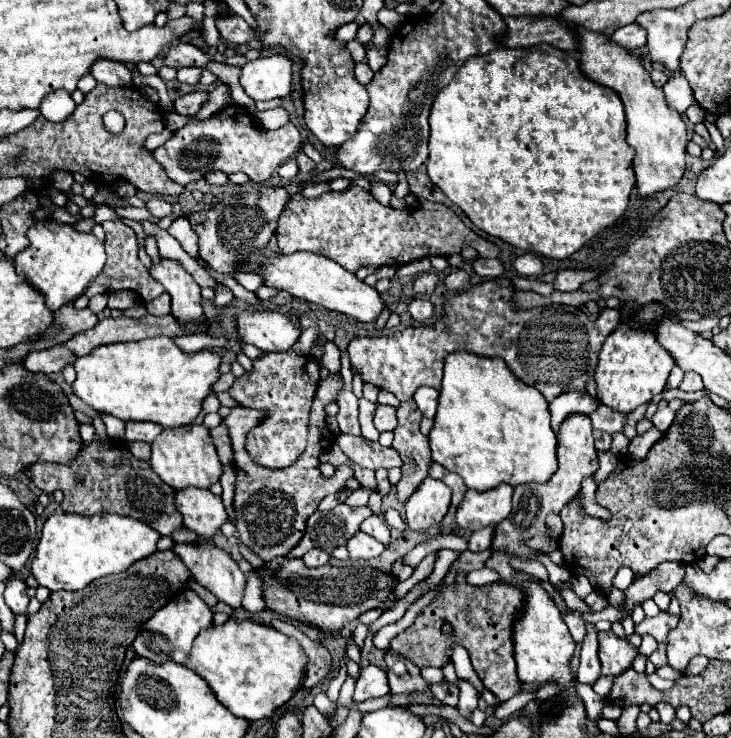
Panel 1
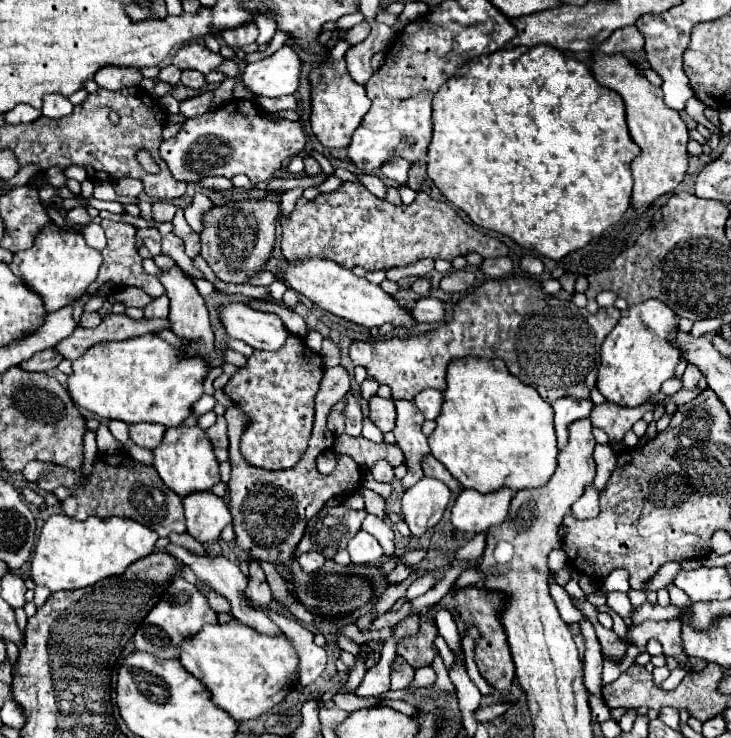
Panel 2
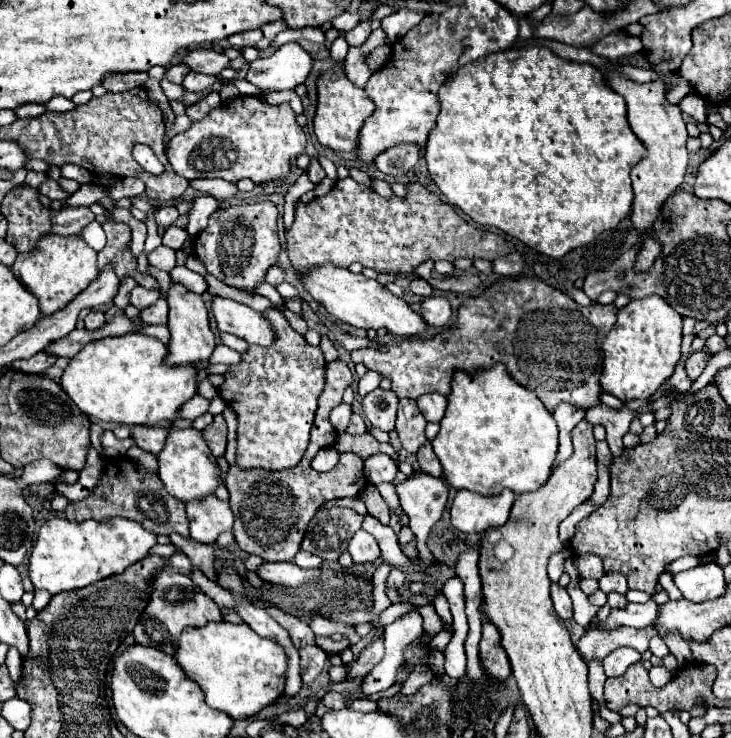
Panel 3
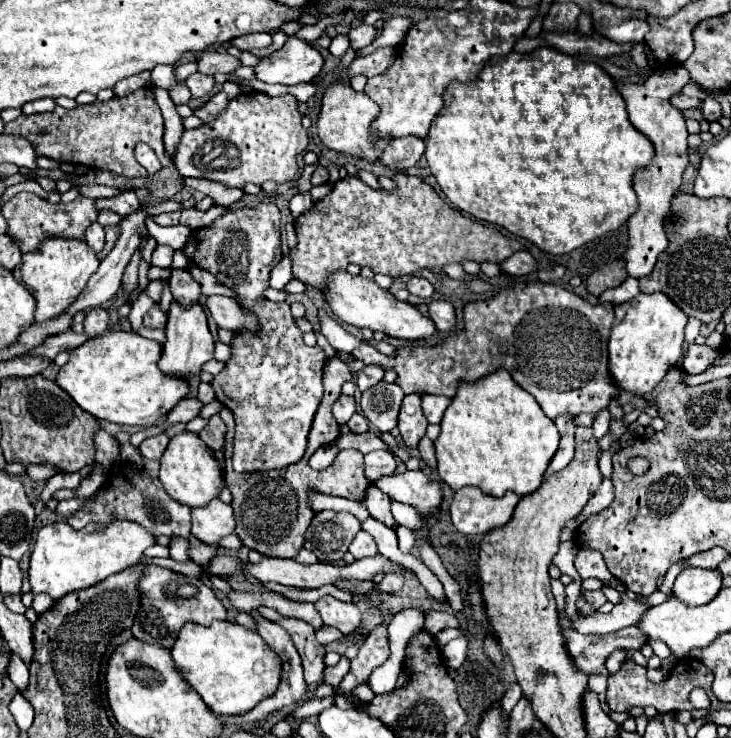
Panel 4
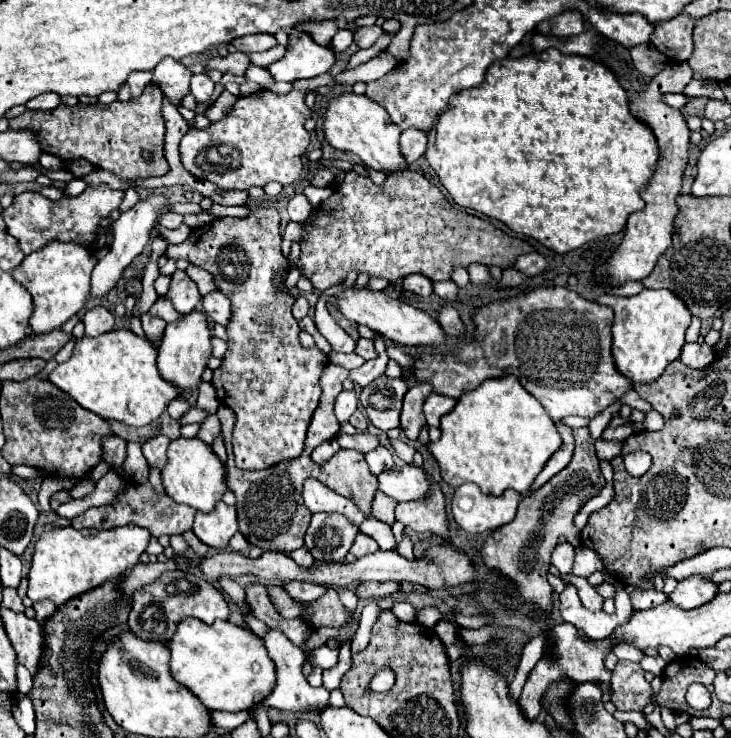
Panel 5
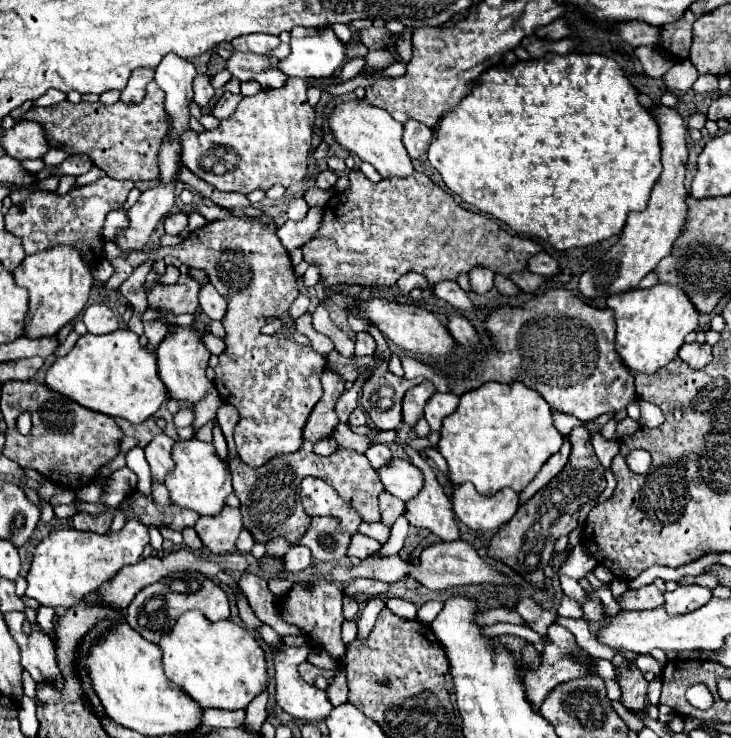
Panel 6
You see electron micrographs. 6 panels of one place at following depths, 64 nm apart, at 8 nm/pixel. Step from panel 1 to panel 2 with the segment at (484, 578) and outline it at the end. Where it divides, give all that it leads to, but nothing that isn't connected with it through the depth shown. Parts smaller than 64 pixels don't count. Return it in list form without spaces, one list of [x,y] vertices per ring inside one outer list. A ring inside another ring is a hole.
[[[466,570],[466,572],[462,572],[462,576],[456,580],[456,584],[454,586],[470,586],[470,584],[484,584],[484,572],[480,572],[480,570]]]

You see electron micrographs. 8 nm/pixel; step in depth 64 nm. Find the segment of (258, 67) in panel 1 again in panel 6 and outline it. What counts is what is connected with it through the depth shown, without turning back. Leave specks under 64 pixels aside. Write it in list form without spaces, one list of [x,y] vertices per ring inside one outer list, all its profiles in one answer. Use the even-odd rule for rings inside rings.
[[[292,28],[290,32],[290,54],[278,62],[278,70],[286,76],[298,76],[298,78],[326,78],[332,76],[338,66],[344,64],[344,50],[346,46],[336,38],[332,28],[316,30],[316,28]]]

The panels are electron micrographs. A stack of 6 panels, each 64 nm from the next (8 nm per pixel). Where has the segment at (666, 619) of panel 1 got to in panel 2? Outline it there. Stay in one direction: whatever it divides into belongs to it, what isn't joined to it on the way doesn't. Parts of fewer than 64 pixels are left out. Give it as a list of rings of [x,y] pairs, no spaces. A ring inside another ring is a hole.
[[[644,620],[642,624],[632,626],[628,636],[640,650],[646,648],[650,638],[656,638],[662,644],[666,656],[680,656],[680,626],[680,620]]]

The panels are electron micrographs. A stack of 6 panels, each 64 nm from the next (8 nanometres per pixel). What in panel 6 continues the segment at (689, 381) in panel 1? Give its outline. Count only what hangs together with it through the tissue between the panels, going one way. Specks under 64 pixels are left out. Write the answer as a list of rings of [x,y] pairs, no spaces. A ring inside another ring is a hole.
[[[692,342],[692,344],[684,344],[678,352],[678,356],[690,366],[690,368],[704,368],[710,364],[712,360],[712,348],[708,344],[698,344],[698,342]]]

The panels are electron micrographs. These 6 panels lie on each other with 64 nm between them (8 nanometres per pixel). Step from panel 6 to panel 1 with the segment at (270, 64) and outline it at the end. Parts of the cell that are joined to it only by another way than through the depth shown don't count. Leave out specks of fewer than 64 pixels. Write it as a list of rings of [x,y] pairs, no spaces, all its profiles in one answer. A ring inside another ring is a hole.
[[[178,42],[176,46],[172,46],[166,56],[164,56],[164,66],[170,66],[170,68],[184,68],[184,66],[206,66],[208,62],[212,60],[210,54],[202,52],[200,48],[188,44],[188,42]]]

